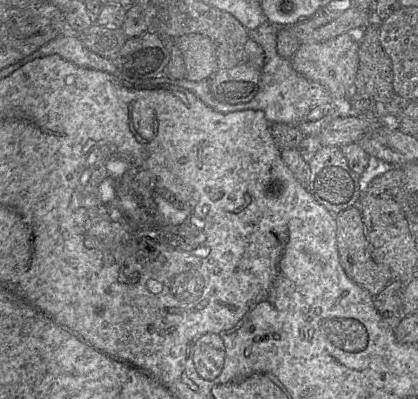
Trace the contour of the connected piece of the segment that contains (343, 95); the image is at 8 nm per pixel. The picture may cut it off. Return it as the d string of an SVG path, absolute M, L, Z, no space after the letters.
M343 33L333 39L317 43L301 43L290 59L294 70L310 81L322 85L337 99L349 99L354 93L354 83L359 67L358 33Z

